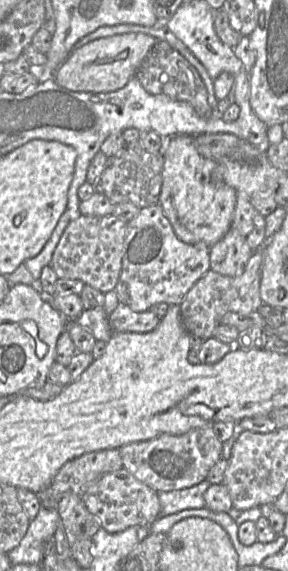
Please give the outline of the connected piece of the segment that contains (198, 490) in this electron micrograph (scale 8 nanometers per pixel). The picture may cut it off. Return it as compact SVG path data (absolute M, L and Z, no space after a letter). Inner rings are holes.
M205 479L190 488L158 491L158 498L161 506L158 518L163 518L186 509L206 508L204 493L210 485L210 482Z

